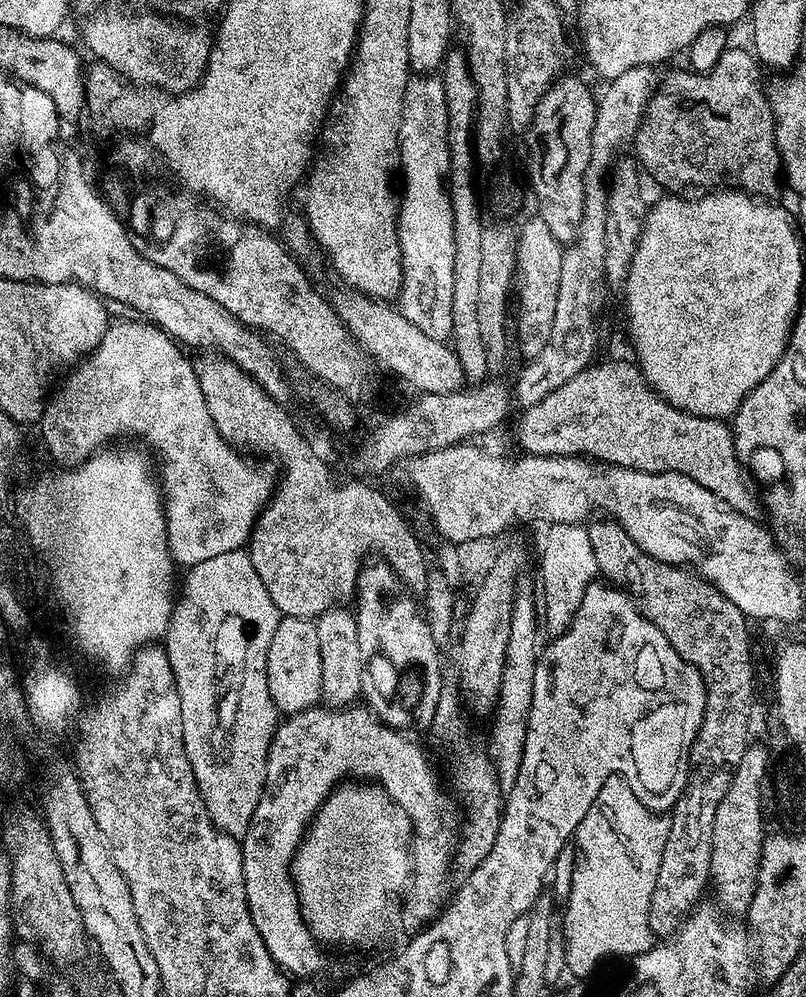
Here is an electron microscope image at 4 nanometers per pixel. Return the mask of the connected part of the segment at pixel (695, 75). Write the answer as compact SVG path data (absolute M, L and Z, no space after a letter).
M728 46L718 62L712 69L706 73L696 72L693 70L685 70L686 72L672 72L664 81L659 81L658 87L653 91L652 96L648 100L648 109L644 112L644 121L640 124L639 131L636 132L634 141L634 155L643 171L648 172L661 184L662 187L668 188L673 193L683 193L683 188L700 188L696 190L743 190L751 192L754 196L761 198L771 197L772 191L776 188L776 179L779 181L782 176L782 165L780 162L780 151L776 145L776 119L772 113L772 106L768 101L768 93L766 91L765 81L760 81L760 70L762 64L760 60L747 48L734 48Z

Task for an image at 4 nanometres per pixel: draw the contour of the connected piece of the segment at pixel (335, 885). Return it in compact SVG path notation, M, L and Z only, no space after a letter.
M344 782L332 789L324 799L324 805L312 817L312 823L306 829L306 835L300 841L296 855L292 857L292 879L296 881L296 892L300 898L300 912L304 916L304 923L312 931L313 936L321 945L349 944L352 948L372 948L388 932L388 915L393 915L398 901L410 879L412 857L410 843L414 833L412 831L412 817L409 809L403 803L393 800L392 795L376 782Z

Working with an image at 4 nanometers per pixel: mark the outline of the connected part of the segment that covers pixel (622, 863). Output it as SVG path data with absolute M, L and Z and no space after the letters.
M611 776L603 783L598 798L587 808L586 817L576 828L574 833L576 869L572 872L572 889L568 892L568 905L564 908L564 960L568 968L576 978L583 978L589 969L592 969L598 957L603 956L606 960L614 956L627 956L632 958L637 953L648 951L654 943L654 933L648 925L648 911L650 910L650 898L654 894L654 886L658 882L658 870L662 866L662 854L664 853L664 840L668 837L668 824L660 821L659 815L653 814L640 800L639 795L633 792L631 786L620 776Z

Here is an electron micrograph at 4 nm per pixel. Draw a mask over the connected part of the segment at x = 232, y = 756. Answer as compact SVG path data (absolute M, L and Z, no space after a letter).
M247 551L217 554L214 558L206 558L206 562L191 565L187 572L188 577L185 580L183 577L182 580L184 593L181 596L179 593L178 599L175 601L172 616L168 619L166 633L166 647L170 666L174 670L174 682L178 686L178 698L182 698L182 742L186 746L186 756L190 758L190 766L194 770L196 785L204 799L208 817L214 821L217 828L220 828L226 834L240 838L243 837L244 831L250 826L254 806L258 806L260 795L264 789L266 758L278 723L278 713L270 698L270 686L266 682L266 654L270 650L270 638L274 638L274 630L278 630L281 615L278 606L274 604L274 598L270 598L266 586L262 584L262 578L258 578L258 570L254 570L254 562L250 562Z

